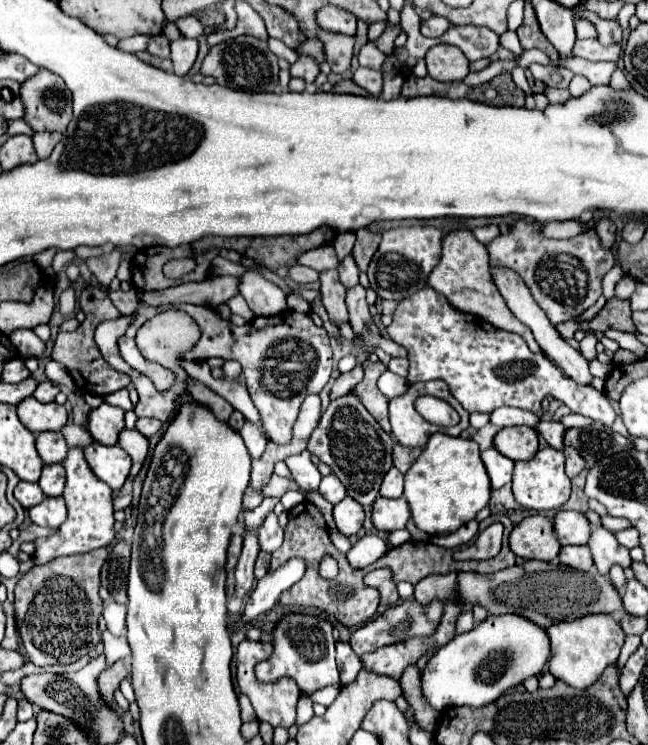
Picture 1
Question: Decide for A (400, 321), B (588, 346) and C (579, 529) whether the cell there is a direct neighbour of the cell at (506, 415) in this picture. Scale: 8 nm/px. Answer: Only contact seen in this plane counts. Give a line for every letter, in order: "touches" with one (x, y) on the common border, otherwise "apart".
A: touches (514, 407)
B: apart
C: apart

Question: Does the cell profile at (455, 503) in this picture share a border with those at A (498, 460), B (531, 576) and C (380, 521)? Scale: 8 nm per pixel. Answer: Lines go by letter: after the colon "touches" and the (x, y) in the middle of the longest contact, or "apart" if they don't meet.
A: touches (486, 470)
B: apart
C: touches (408, 506)

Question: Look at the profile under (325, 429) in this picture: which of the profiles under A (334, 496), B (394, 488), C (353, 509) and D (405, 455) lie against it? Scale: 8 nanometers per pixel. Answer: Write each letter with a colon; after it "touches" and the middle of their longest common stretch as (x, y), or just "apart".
A: touches (341, 482)
B: touches (382, 480)
C: touches (355, 500)
D: touches (391, 454)

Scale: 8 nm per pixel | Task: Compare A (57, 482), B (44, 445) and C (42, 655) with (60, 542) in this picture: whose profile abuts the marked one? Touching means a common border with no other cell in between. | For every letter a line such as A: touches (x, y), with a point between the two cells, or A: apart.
A: touches (65, 478)
B: touches (65, 455)
C: touches (69, 555)

